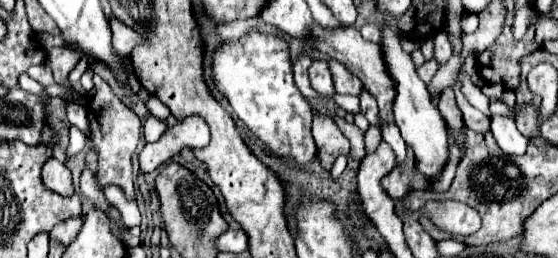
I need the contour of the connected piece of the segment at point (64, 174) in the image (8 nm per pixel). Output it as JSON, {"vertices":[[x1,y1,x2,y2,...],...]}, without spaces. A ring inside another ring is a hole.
{"vertices":[[56,158,46,160,46,164,42,166,42,182,46,188,62,196,72,196,76,192,72,178,70,178,70,170]]}

